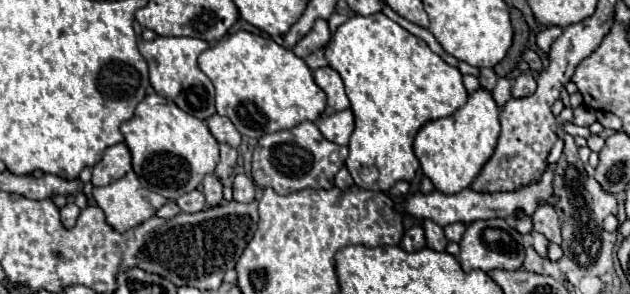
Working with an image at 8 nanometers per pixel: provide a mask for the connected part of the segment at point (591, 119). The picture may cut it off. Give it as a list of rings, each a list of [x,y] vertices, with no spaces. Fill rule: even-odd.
[[[585,105],[574,109],[573,116],[573,123],[583,127],[589,127],[597,121],[595,110],[588,108]]]

